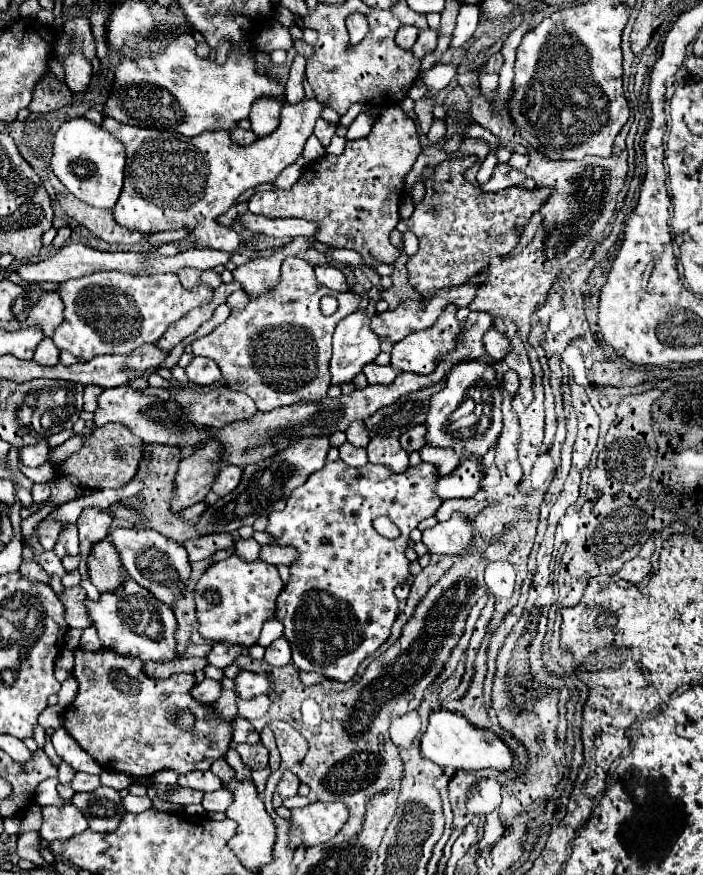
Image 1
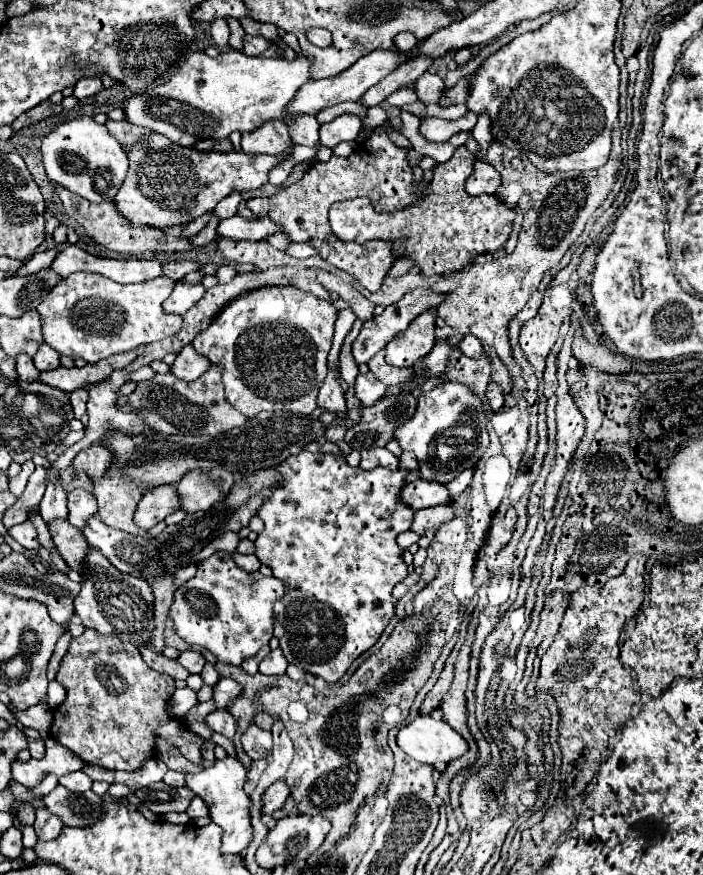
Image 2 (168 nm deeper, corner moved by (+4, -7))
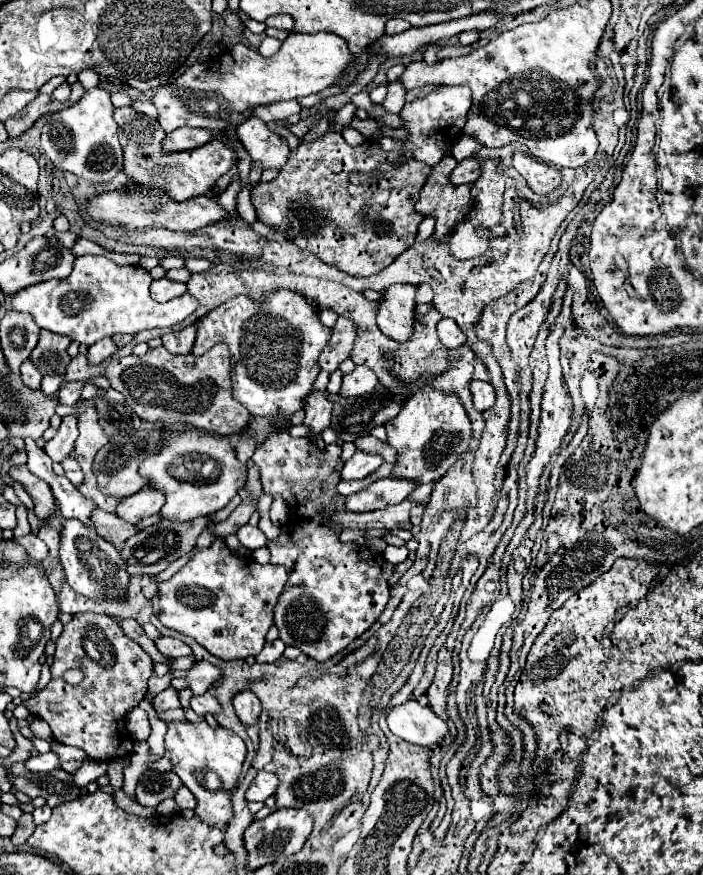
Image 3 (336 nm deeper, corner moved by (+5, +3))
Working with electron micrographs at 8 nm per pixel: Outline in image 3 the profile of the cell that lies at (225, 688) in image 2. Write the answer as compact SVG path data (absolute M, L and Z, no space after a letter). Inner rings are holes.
M196 661L190 669L186 669L186 681L194 695L202 695L204 691L208 691L210 685L218 677L220 677L220 669L210 663L204 663L204 661Z

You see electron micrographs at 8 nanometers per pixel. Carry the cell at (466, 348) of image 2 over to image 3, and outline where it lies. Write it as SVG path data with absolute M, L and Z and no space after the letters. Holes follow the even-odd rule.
M440 319L436 329L438 329L438 337L442 345L448 349L456 349L466 341L464 333L460 331L460 327L456 327L456 323L452 323L452 319Z

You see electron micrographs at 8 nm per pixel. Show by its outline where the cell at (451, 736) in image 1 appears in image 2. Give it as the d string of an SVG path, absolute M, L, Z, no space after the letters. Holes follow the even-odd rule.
M423 715L397 733L397 745L415 761L439 769L463 757L469 749L467 741L449 723Z

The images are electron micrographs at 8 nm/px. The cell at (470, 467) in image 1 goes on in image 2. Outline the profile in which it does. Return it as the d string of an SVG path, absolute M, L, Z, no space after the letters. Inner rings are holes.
M425 479L407 483L403 497L405 501L409 501L409 505L413 505L413 509L427 509L427 507L451 503L449 489L443 483L425 481Z

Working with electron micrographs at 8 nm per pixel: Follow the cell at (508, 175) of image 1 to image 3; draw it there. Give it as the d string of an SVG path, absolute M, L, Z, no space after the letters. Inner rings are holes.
M470 157L470 159L464 159L456 165L456 169L450 173L450 181L454 185L462 185L462 183L474 183L480 175L480 163Z

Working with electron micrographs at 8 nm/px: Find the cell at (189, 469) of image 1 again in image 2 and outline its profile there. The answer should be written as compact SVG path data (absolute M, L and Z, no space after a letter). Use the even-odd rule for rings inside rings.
M159 485L157 489L147 489L137 505L135 523L141 529L151 529L179 507L181 497L173 485Z

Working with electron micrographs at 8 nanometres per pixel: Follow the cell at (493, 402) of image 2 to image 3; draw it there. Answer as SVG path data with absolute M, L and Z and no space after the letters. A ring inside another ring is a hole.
M472 381L470 383L470 391L472 391L472 403L476 411L486 411L492 407L494 403L494 395L492 395L492 385L484 383L484 381Z

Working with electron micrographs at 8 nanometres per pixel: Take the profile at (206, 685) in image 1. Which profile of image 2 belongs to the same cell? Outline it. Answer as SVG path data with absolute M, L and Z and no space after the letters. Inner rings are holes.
M185 687L185 689L177 689L169 701L169 711L173 713L173 717L183 717L191 707L195 707L197 701L197 691Z

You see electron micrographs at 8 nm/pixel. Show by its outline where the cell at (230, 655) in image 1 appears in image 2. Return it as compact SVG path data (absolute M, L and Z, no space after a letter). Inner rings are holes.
M185 651L181 653L181 657L177 659L189 673L201 673L205 667L205 657L199 651Z

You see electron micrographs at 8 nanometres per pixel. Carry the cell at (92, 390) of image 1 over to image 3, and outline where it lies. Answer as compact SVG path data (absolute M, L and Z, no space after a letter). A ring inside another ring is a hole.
M64 381L58 389L58 401L62 405L76 405L80 401L80 391L84 387L84 381L74 381L74 383L68 383Z

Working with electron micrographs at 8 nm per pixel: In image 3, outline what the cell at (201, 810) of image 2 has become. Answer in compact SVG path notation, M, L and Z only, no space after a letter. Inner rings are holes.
M184 785L176 791L174 801L176 801L176 805L178 805L180 809L194 809L194 807L196 807L196 799L194 799L194 795L192 795L192 793L188 791L188 787L184 787Z

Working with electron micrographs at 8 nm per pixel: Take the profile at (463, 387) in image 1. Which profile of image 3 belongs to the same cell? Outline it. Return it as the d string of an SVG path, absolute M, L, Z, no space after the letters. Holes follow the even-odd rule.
M420 389L404 405L402 411L386 425L386 443L396 449L396 463L390 477L408 479L424 485L440 479L454 461L468 449L472 441L470 419L456 395L444 395L436 389Z

